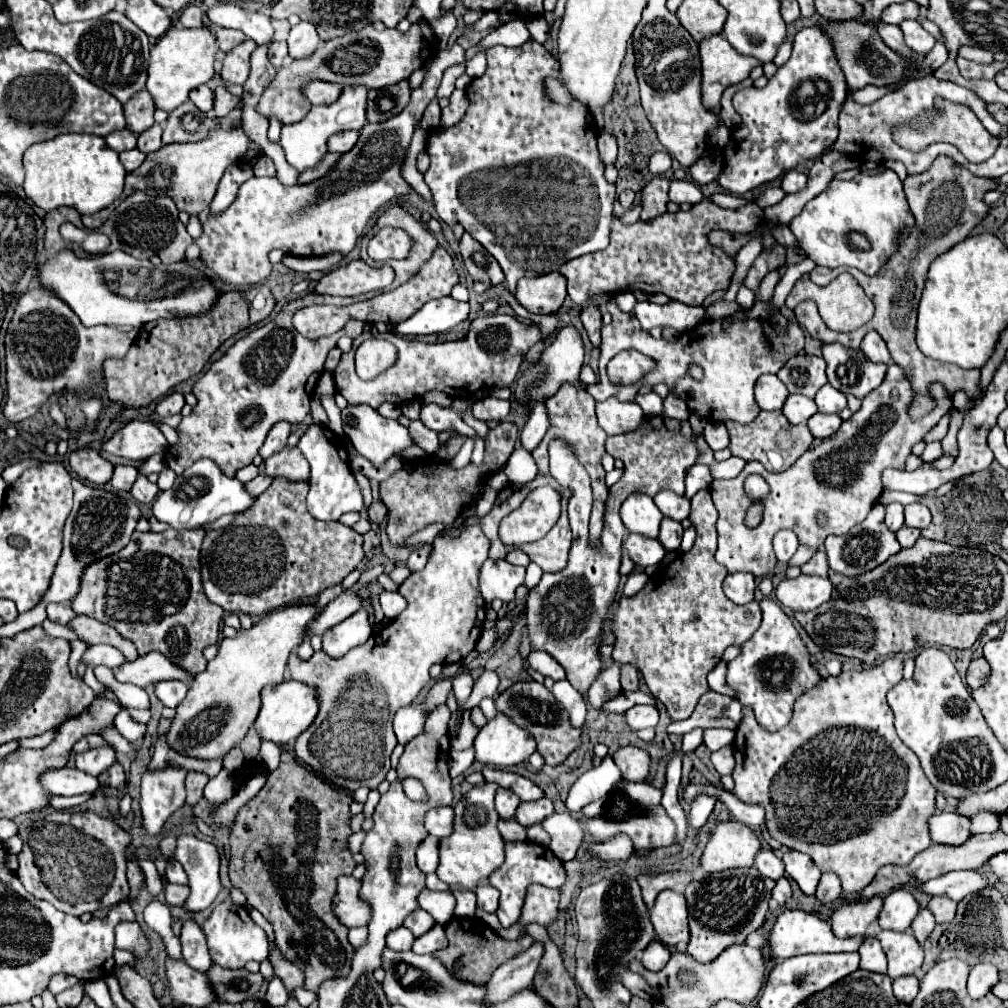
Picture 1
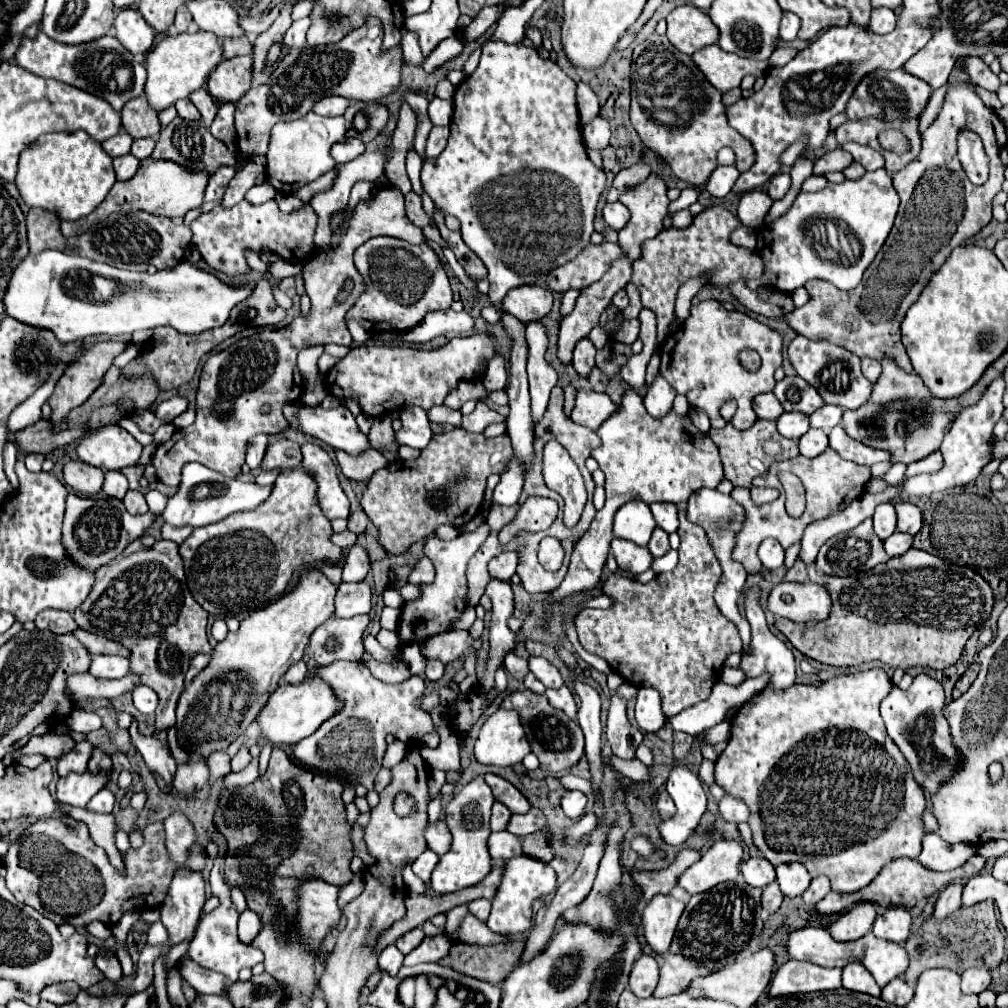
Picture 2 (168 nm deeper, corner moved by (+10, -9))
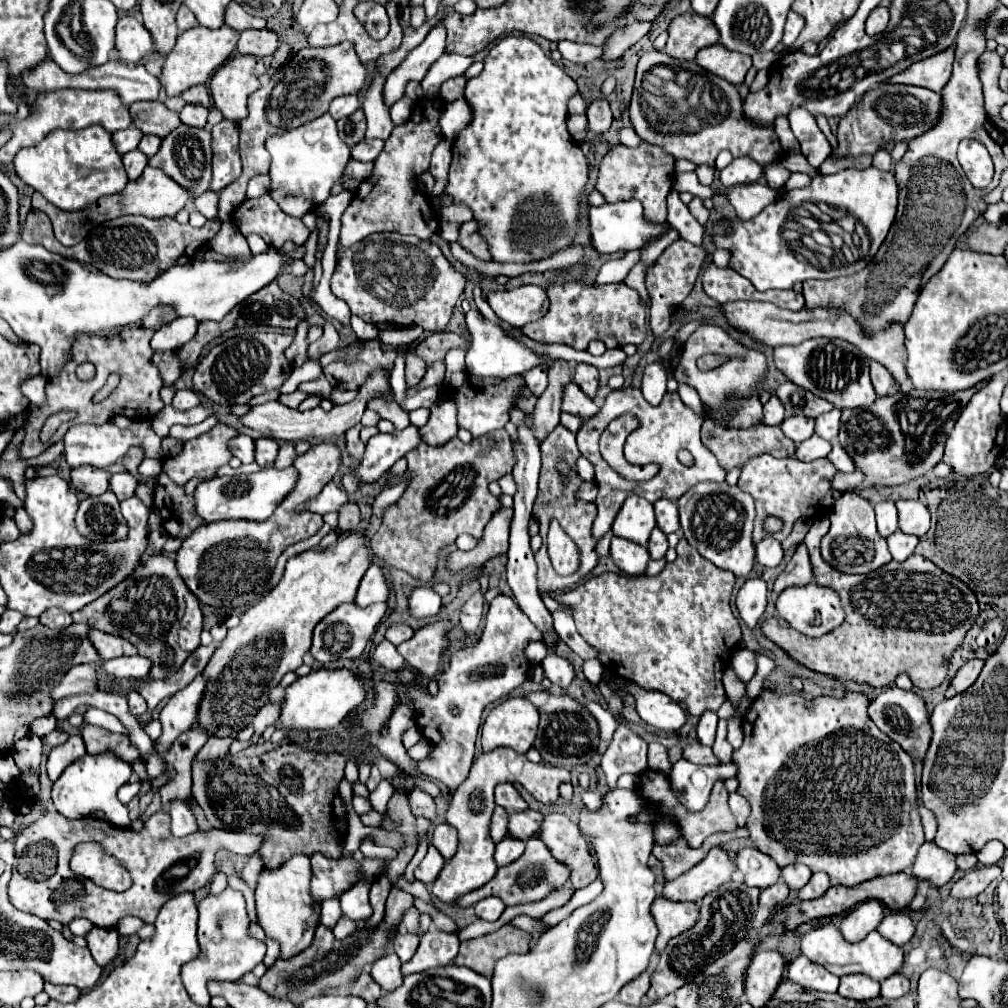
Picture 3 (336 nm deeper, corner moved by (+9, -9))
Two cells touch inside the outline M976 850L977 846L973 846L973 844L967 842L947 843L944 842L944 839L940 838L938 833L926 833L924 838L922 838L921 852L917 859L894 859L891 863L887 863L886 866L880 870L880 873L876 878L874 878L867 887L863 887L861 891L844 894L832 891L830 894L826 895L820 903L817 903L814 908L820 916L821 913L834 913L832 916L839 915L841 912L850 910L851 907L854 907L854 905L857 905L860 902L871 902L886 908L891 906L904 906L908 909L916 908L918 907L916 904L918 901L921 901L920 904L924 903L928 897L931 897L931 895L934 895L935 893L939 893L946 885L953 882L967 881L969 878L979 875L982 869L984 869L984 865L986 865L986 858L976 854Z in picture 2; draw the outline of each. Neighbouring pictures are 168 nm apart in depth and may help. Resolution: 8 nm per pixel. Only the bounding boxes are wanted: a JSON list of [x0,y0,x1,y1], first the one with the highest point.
[[918,833,977,871],[814,854,986,916]]

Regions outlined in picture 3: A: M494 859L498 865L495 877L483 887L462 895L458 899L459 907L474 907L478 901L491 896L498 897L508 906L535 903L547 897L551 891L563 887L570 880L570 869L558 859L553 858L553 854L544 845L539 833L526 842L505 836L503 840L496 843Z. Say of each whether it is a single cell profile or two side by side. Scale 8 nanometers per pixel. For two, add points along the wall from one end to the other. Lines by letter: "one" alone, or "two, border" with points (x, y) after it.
A: two, border (526, 842), (519, 858), (498, 867)

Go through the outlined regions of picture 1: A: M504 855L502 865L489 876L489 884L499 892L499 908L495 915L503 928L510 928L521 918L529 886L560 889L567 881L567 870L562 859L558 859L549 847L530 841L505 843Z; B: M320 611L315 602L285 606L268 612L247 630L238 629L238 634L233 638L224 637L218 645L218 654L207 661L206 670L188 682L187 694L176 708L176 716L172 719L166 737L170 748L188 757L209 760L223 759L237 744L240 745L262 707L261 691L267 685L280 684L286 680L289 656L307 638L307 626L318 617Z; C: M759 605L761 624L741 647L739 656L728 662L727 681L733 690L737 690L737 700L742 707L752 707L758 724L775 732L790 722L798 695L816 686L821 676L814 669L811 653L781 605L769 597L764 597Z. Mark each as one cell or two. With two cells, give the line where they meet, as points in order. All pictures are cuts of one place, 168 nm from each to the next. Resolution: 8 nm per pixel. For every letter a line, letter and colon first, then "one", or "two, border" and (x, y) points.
A: one
B: one
C: one

